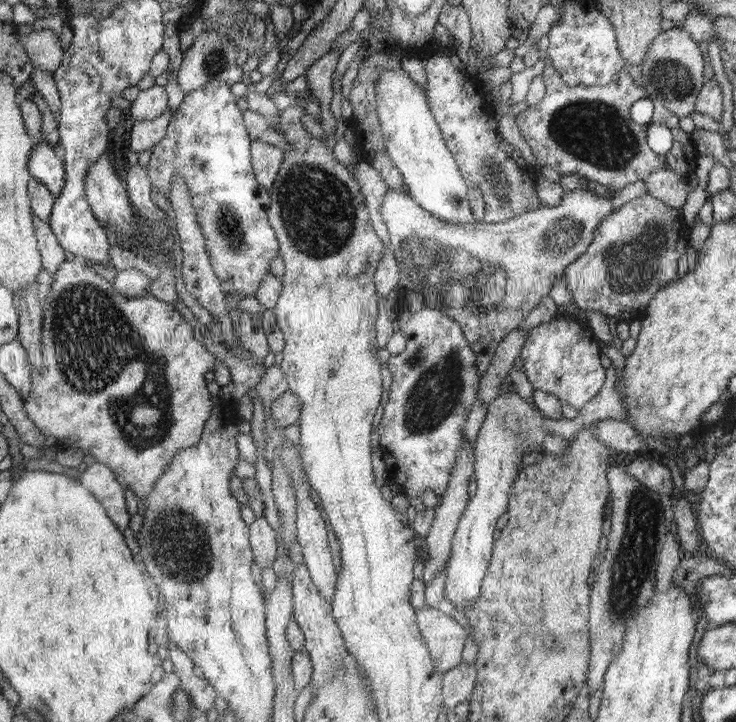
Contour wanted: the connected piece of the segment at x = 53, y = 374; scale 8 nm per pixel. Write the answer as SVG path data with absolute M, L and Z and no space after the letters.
M79 258L66 259L66 262L62 263L62 266L58 267L52 276L54 282L50 286L50 295L46 296L46 311L42 321L42 369L32 371L32 391L24 400L25 411L28 418L46 438L58 440L59 445L63 448L80 448L84 450L85 454L91 454L96 461L114 471L122 489L130 489L136 494L138 500L141 498L146 500L157 486L158 480L161 480L162 473L173 464L178 452L182 452L182 449L186 449L186 447L198 445L198 441L204 435L205 426L213 414L212 396L206 390L204 374L210 372L212 366L217 366L218 356L210 354L198 340L194 340L192 326L180 316L180 312L176 312L172 308L170 303L150 296L124 297L106 278L98 275L88 265L84 265Z

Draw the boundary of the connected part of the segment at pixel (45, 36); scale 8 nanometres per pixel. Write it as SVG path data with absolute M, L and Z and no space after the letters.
M42 29L26 35L18 33L18 38L22 38L22 43L26 51L29 52L34 66L52 72L60 67L64 50L60 46L60 39L54 31Z

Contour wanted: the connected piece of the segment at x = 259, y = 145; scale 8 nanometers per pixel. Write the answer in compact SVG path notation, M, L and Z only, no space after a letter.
M254 140L251 142L251 155L251 166L257 184L270 191L285 163L285 152L281 147Z

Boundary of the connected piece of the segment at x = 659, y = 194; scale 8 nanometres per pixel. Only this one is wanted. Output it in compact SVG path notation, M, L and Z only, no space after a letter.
M670 168L667 170L654 170L646 180L648 196L660 199L667 206L681 209L688 198L688 194L698 186L696 173L683 176Z

